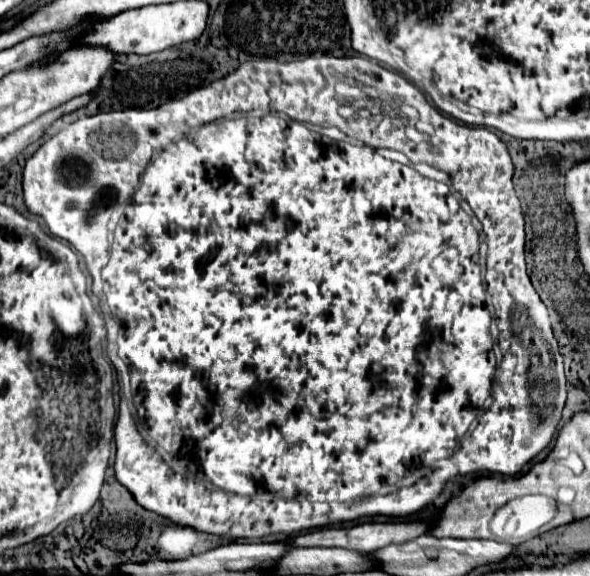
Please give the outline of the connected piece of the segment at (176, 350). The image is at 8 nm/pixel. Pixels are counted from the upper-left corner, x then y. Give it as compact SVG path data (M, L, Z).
M318 53L318 55L298 59L298 61L292 61L292 63L280 63L280 61L272 61L272 59L246 61L234 73L228 73L226 77L216 79L206 87L194 89L194 91L186 93L182 99L162 103L160 107L154 107L154 109L125 109L84 117L84 119L78 119L78 121L70 123L66 129L62 129L54 137L50 137L26 161L26 167L24 167L24 201L30 209L30 213L40 215L44 219L44 223L48 225L50 233L54 237L66 239L66 241L62 241L68 243L70 249L76 253L78 267L84 273L86 283L88 283L86 293L88 293L88 297L90 297L90 301L96 309L96 315L105 317L107 356L113 367L115 367L118 376L132 375L132 383L140 387L138 393L142 395L142 407L146 411L143 420L138 425L140 431L138 431L136 421L132 417L130 405L124 403L124 401L120 405L120 411L118 411L114 426L114 441L117 449L114 471L116 471L118 481L134 495L136 503L142 505L148 511L154 511L162 517L168 517L176 525L192 527L192 529L204 531L204 533L230 535L230 537L264 537L264 535L270 535L270 533L292 535L292 533L300 533L300 531L308 531L308 529L320 529L320 527L326 527L326 525L332 525L332 523L338 523L338 521L352 521L361 517L373 517L375 515L406 517L406 515L412 515L412 513L420 511L422 507L426 507L434 497L438 497L440 491L444 489L446 481L450 481L452 477L458 477L458 475L468 475L468 473L478 473L478 471L494 471L494 473L510 477L510 475L520 473L520 469L530 459L534 459L550 443L550 439L553 439L556 435L566 403L566 381L562 355L558 351L557 340L552 335L548 309L540 301L538 293L534 291L527 272L525 220L522 217L520 201L518 201L514 185L512 185L512 173L514 173L514 165L512 165L510 153L508 153L506 145L490 129L486 129L486 127L468 127L468 125L462 125L462 123L454 121L452 117L442 115L438 109L434 109L426 101L426 97L420 93L418 87L410 85L408 79L398 75L398 72L381 67L377 61L367 56L334 59L334 57Z

